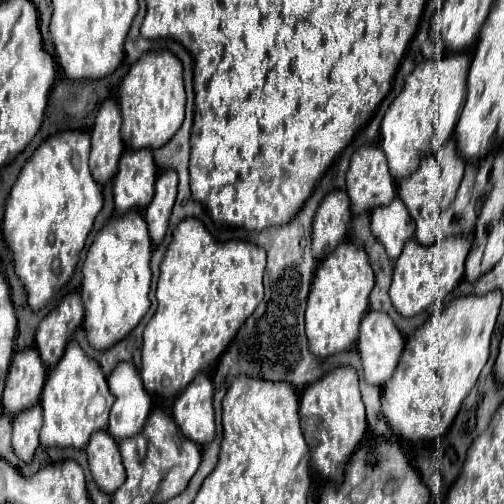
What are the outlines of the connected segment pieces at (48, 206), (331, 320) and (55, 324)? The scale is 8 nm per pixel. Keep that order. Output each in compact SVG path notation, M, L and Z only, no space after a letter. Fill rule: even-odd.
M67 130L49 136L23 166L7 196L3 238L5 246L11 250L15 274L23 282L27 302L33 310L41 310L53 294L69 282L95 216L103 206L101 188L87 166L89 148L89 134L81 130ZM49 234L55 234L55 244L49 244ZM55 258L61 260L59 276L51 272L51 262Z
M351 242L339 244L337 252L319 264L305 310L305 334L313 356L327 358L353 348L359 336L361 318L369 310L371 288L373 268L367 254L363 248L357 248Z
M77 292L67 294L61 304L41 320L35 336L37 352L41 360L53 368L63 356L67 342L71 340L73 332L83 322L83 304Z

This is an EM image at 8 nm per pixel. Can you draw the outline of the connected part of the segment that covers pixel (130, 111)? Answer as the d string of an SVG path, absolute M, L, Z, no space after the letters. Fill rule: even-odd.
M147 52L125 74L119 88L119 108L123 116L121 136L127 148L157 150L179 130L185 116L183 68L171 52Z

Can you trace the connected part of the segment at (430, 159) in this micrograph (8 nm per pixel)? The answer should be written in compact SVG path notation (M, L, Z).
M451 138L437 154L429 154L421 160L421 166L407 178L399 184L399 196L403 198L403 202L407 204L407 210L411 212L411 216L415 218L417 222L417 232L415 232L415 238L419 244L423 246L431 246L435 244L441 234L439 234L439 228L437 228L437 222L439 222L439 214L453 202L455 198L455 192L459 188L459 182L463 178L463 168L465 168L465 162L463 158L457 154L457 148L455 148L455 140Z

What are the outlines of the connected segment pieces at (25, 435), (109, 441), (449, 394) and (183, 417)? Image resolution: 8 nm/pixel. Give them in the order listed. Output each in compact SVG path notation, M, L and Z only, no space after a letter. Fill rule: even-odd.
M39 406L23 410L13 418L13 450L27 464L31 464L33 454L39 446L41 424L43 424L43 414Z
M99 430L91 436L85 452L89 456L89 468L95 484L99 484L103 492L113 494L125 480L125 468L117 442L109 432Z
M499 292L455 298L443 312L431 316L407 338L399 366L383 386L383 416L399 438L409 442L433 440L451 426L489 360L499 304Z
M205 372L179 394L173 404L173 420L187 440L203 446L215 436L213 384Z

